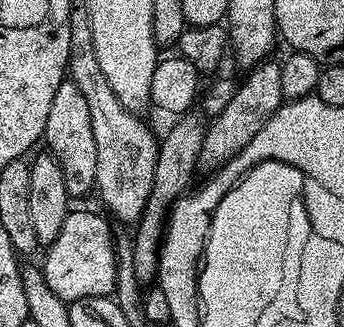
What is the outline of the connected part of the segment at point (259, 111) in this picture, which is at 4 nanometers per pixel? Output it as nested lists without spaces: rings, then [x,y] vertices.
[[[268,58],[261,64],[250,69],[251,74],[238,85],[236,93],[230,99],[229,105],[222,110],[219,116],[208,123],[205,142],[201,142],[199,168],[214,173],[223,167],[232,156],[235,156],[245,146],[261,134],[261,130],[273,118],[273,114],[285,103],[281,90],[281,70],[274,59]]]

